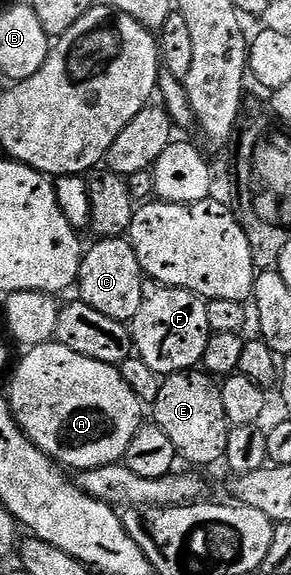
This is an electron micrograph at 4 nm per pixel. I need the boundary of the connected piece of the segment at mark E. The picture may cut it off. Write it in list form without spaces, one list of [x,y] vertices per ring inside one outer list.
[[[201,369],[177,371],[162,382],[159,397],[151,404],[151,411],[157,418],[154,419],[156,426],[171,437],[171,445],[175,445],[182,460],[189,462],[186,464],[201,465],[197,463],[224,460],[231,424],[223,409],[221,389],[214,376]]]

